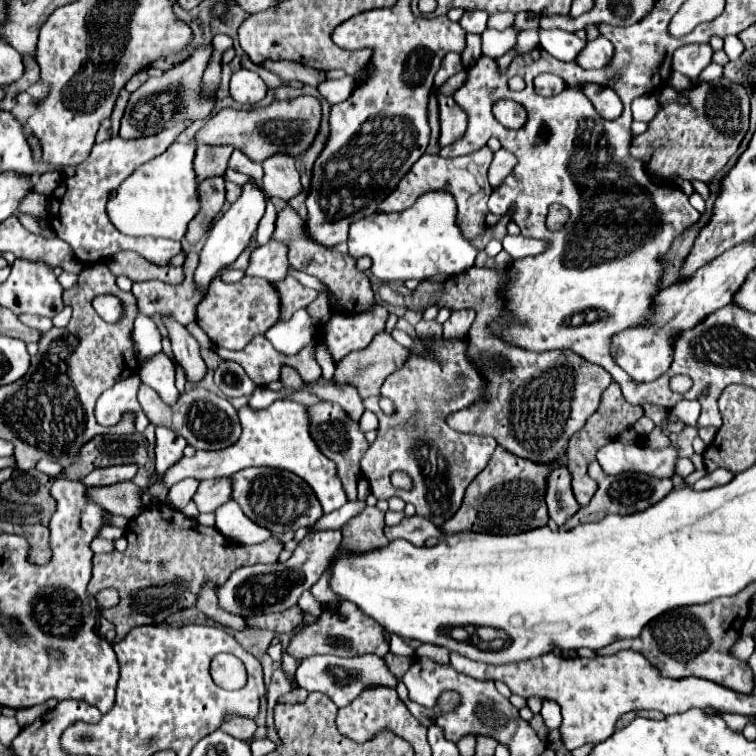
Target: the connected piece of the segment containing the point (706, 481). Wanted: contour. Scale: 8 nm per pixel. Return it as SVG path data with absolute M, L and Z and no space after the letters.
M714 470L714 472L708 472L706 476L702 476L698 482L694 482L690 488L694 490L708 490L708 488L714 488L714 486L720 486L720 484L726 484L734 474L732 472L724 472L724 470Z

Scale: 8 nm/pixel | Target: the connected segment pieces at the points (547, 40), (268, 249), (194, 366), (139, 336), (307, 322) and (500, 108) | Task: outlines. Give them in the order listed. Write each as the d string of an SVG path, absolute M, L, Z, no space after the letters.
M540 28L538 36L540 36L540 46L558 60L574 60L580 48L584 48L586 44L576 34L560 28L550 28L550 30Z
M270 240L266 246L260 246L250 256L248 276L262 276L268 282L276 284L286 278L288 266L288 246L280 240Z
M162 314L160 318L162 318L162 322L164 322L166 330L168 330L168 338L172 342L174 358L186 370L186 378L196 384L206 372L206 364L204 364L204 360L200 356L200 346L196 342L196 338L188 332L186 326L176 322L170 314L166 314L166 316Z
M138 314L134 320L132 352L140 364L162 352L162 336L148 316Z
M298 310L290 320L274 324L264 338L282 354L296 354L304 344L316 340L316 324L306 310Z
M500 100L494 104L494 116L506 128L520 128L526 122L526 110L512 100Z

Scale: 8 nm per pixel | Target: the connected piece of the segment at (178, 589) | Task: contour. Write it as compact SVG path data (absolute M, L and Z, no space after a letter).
M166 502L150 504L130 520L126 540L128 548L124 552L112 550L108 554L94 554L92 580L88 584L90 594L108 586L118 590L120 604L100 612L106 620L114 622L116 640L124 638L136 626L162 624L178 610L196 608L200 590L208 582L220 588L236 568L244 564L274 564L282 550L276 536L254 546L230 544L230 540L214 528L208 530L206 526L200 526Z

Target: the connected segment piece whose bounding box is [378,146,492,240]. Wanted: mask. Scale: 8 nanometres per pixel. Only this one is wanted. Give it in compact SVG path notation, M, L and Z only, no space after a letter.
M488 146L480 148L474 154L458 156L458 158L442 158L438 154L424 154L406 172L406 176L398 182L398 186L380 202L378 212L402 212L402 210L410 208L422 194L434 192L434 190L444 190L444 192L450 192L456 200L456 208L458 208L456 220L458 220L458 226L460 226L464 238L474 240L484 230L488 230L486 200L488 200L492 188L488 184L486 172L490 168L490 162L492 162L492 150Z

